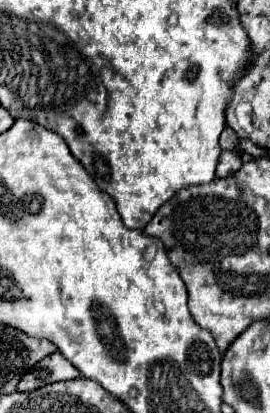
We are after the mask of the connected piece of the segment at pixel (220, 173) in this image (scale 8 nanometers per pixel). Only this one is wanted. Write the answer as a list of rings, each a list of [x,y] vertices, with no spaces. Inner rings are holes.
[[[223,152],[217,164],[217,178],[227,178],[235,174],[239,168],[241,168],[241,158],[237,158],[237,154],[233,152]]]

